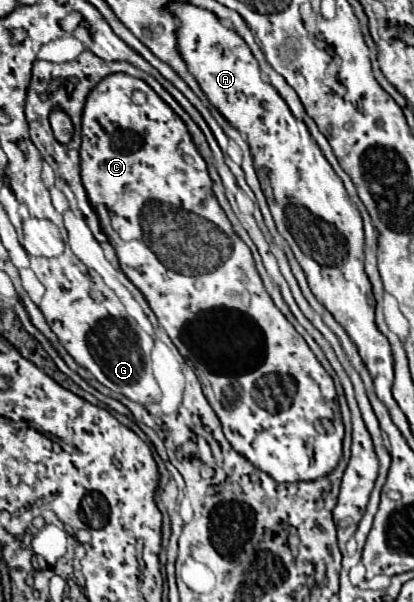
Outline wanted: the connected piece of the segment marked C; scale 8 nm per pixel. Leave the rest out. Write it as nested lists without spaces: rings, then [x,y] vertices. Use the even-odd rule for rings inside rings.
[[[128,74],[106,76],[90,90],[84,104],[80,168],[90,204],[94,208],[102,204],[108,208],[108,238],[116,248],[122,272],[144,294],[160,326],[194,368],[202,392],[220,418],[230,446],[280,484],[310,482],[330,474],[342,458],[344,438],[334,382],[316,360],[306,340],[294,330],[264,290],[252,252],[234,232],[220,208],[212,192],[206,162],[198,154],[180,116],[146,82]],[[188,240],[196,244],[188,246]]]

